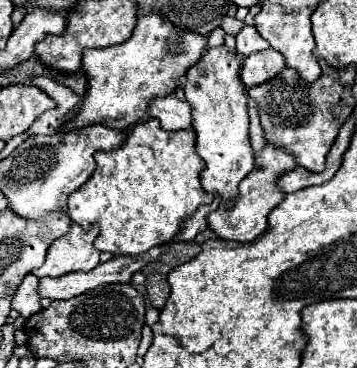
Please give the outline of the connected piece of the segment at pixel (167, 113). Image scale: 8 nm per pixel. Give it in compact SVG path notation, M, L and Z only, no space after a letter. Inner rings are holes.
M173 95L169 97L157 97L149 105L149 115L161 121L161 127L167 131L177 131L177 129L189 129L193 125L191 117L191 105L187 101L181 101Z

